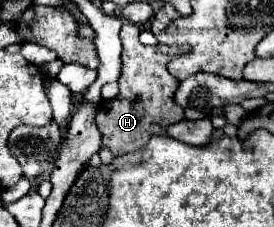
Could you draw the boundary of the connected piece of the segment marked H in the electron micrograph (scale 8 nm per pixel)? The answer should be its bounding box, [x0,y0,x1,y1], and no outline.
[96,23,188,157]

